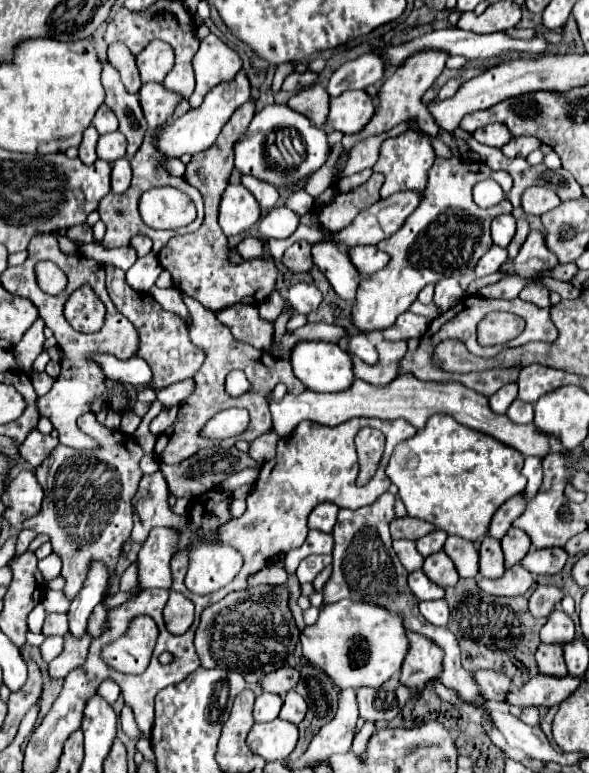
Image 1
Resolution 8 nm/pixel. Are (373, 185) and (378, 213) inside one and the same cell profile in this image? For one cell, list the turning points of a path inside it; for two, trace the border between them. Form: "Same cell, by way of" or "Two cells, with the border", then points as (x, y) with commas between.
Two cells, with the border (334, 233), (347, 227), (348, 223), (353, 222), (357, 214), (360, 214), (365, 208), (372, 206), (380, 199)

